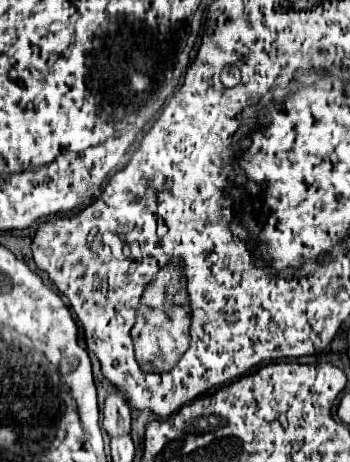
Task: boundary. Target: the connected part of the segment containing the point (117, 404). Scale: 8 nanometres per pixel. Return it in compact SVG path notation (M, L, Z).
M121 391L109 393L103 407L103 427L109 435L123 435L131 429L131 411Z

